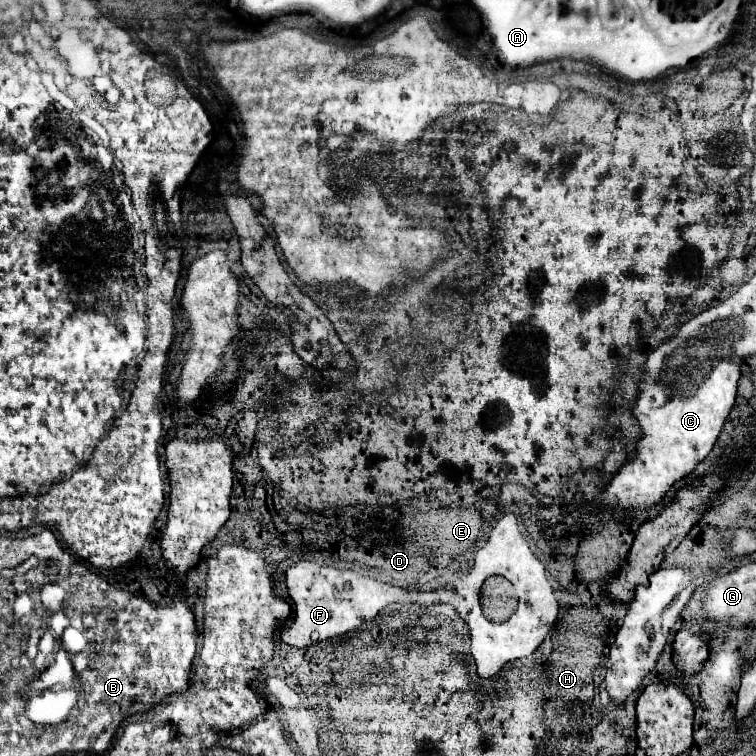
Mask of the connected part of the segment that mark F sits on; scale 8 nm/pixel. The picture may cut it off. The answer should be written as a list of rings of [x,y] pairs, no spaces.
[[[301,560],[287,572],[289,598],[293,600],[293,620],[283,630],[283,642],[291,646],[311,646],[318,642],[354,631],[363,622],[375,620],[377,614],[391,604],[391,584],[357,574],[353,570],[341,570],[333,566],[319,566],[309,560]]]

